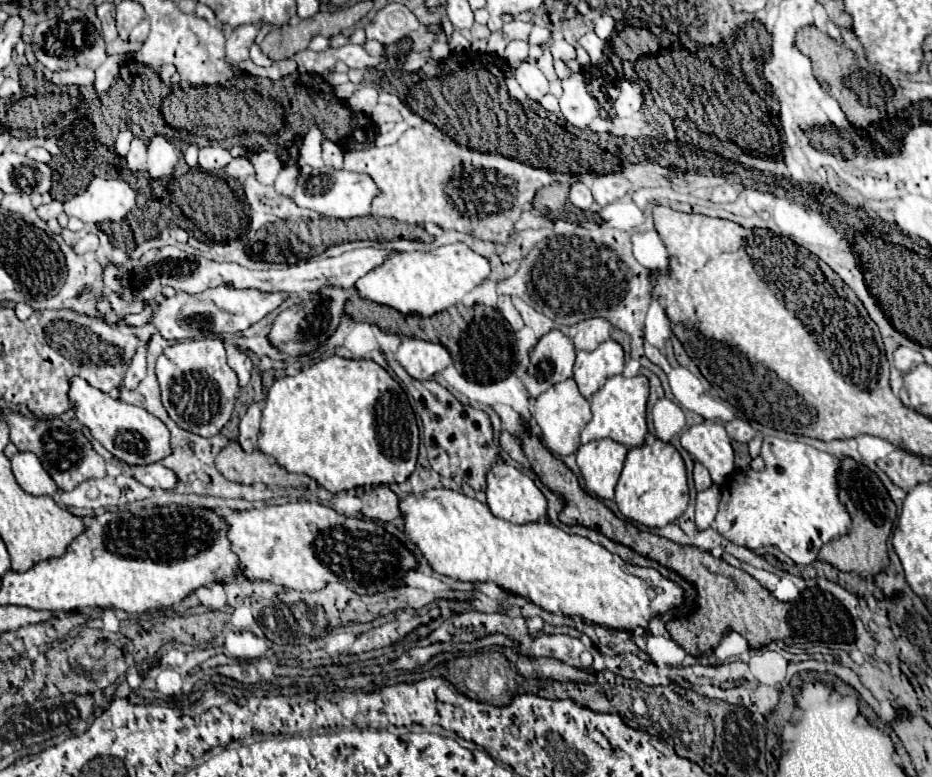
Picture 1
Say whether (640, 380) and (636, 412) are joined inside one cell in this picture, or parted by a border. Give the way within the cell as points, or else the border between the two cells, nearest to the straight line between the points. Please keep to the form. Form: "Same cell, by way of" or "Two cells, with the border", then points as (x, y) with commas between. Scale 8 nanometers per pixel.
Same cell, by way of (637, 411)

